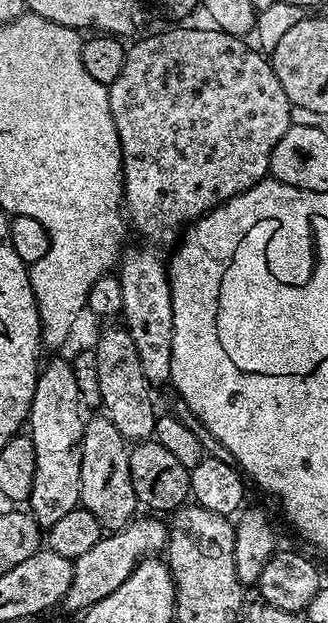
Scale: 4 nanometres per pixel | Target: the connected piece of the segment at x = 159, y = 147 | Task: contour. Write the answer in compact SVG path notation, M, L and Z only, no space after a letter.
M181 26L178 30L165 30L162 34L149 34L146 38L138 37L134 46L130 45L125 52L123 72L107 88L109 91L109 107L115 120L115 128L121 145L121 182L125 185L123 195L123 210L128 221L137 229L137 234L145 243L142 246L130 245L119 259L119 277L123 288L123 326L129 331L138 352L143 376L154 387L168 383L171 379L171 340L173 339L173 309L171 308L171 292L169 291L169 271L166 255L161 255L164 246L172 247L178 241L179 235L190 224L202 218L206 212L213 210L219 204L231 200L236 194L241 194L256 182L262 182L269 174L271 152L275 152L275 144L283 140L283 132L291 125L289 113L291 107L287 100L287 92L283 92L283 84L279 84L279 76L275 76L272 61L265 58L257 50L248 46L245 38L236 38L225 34L216 28L209 30L192 30L189 26Z

